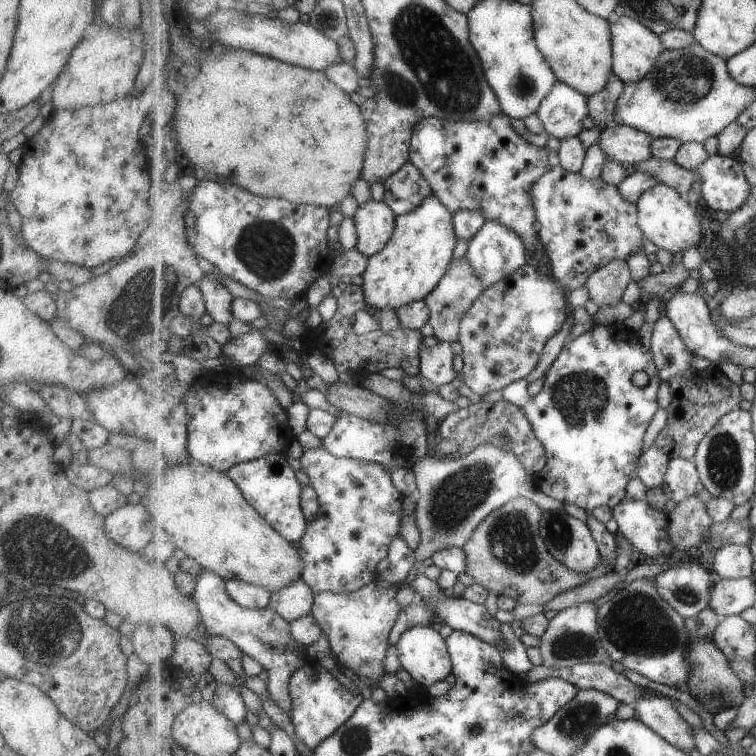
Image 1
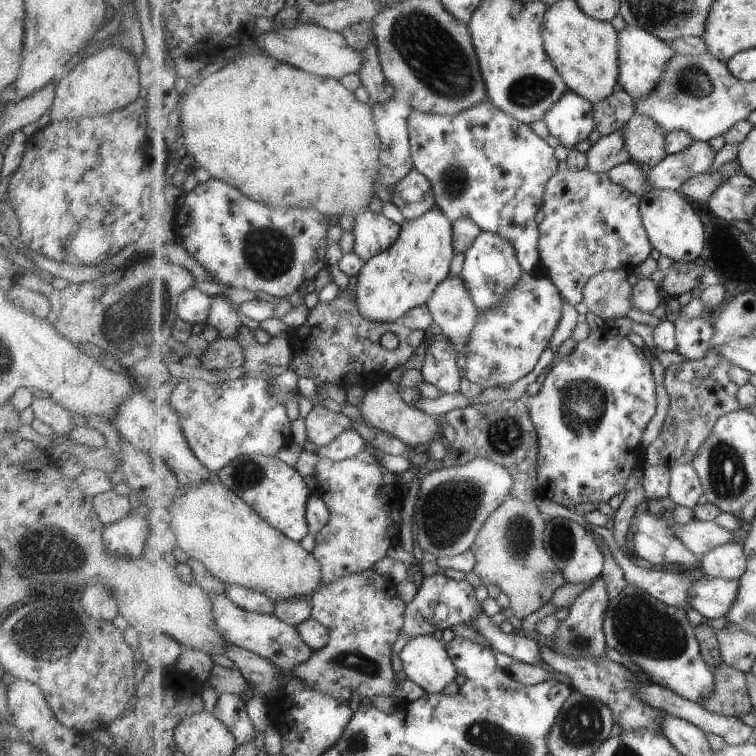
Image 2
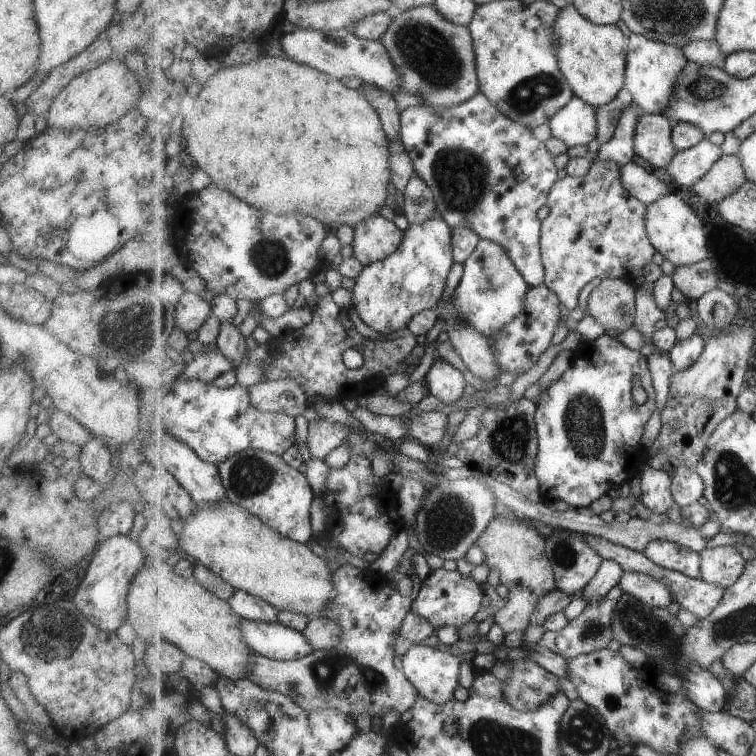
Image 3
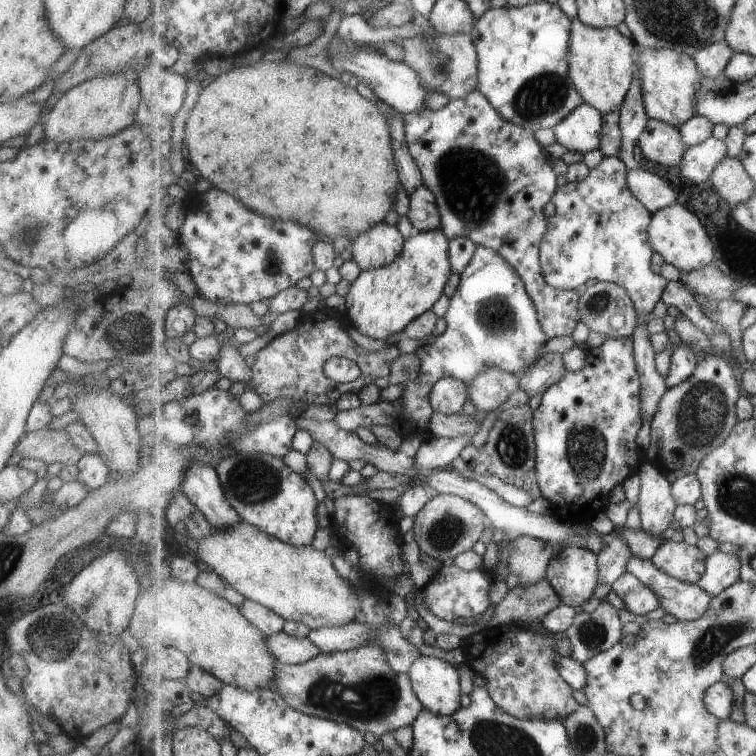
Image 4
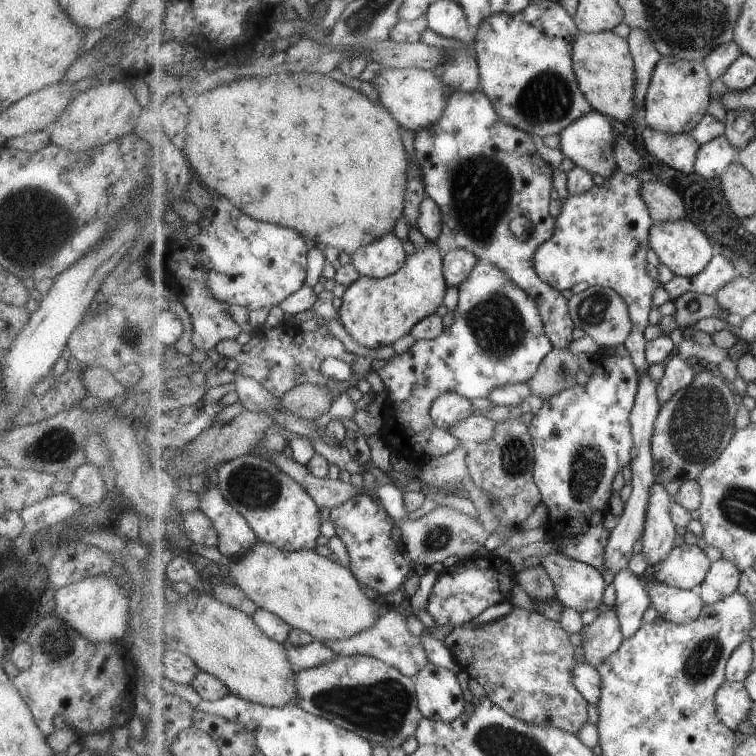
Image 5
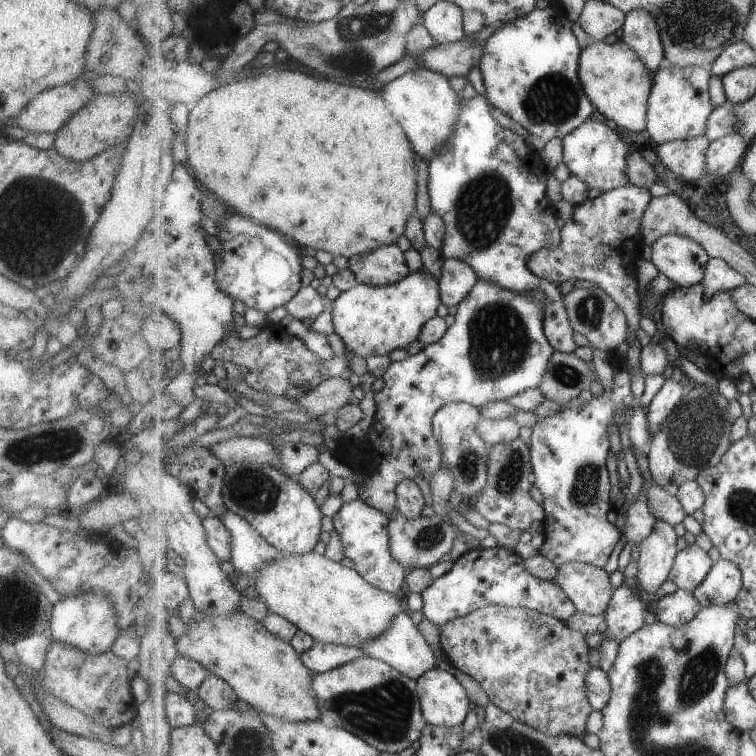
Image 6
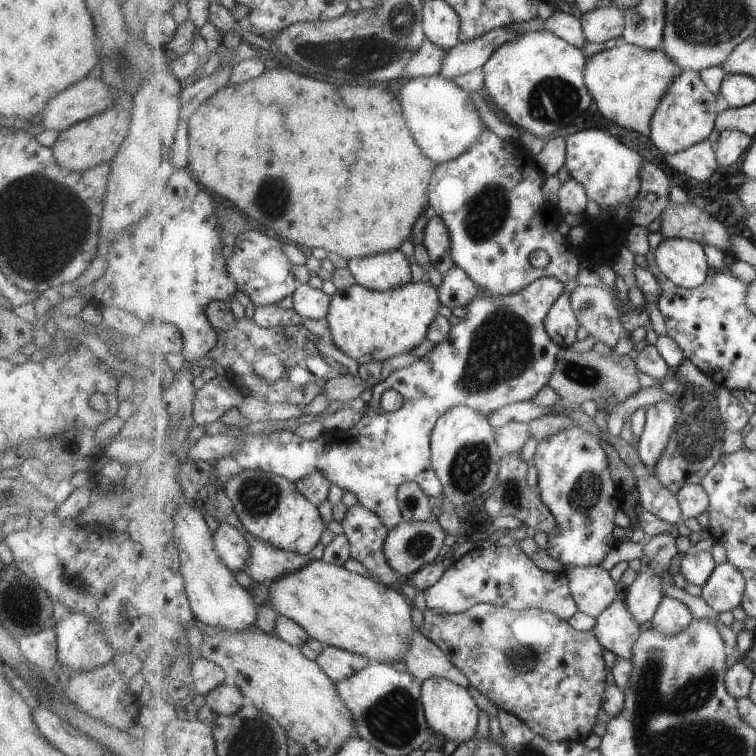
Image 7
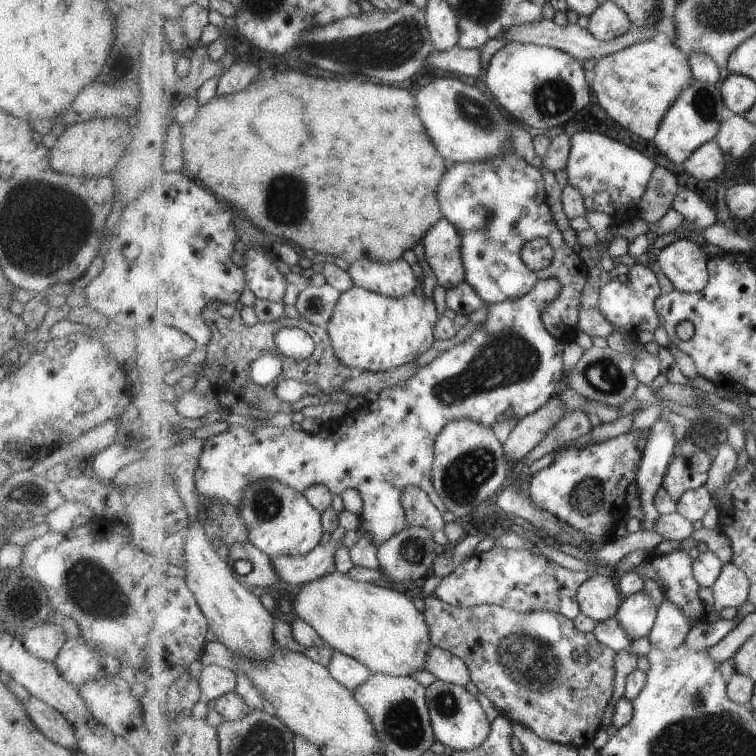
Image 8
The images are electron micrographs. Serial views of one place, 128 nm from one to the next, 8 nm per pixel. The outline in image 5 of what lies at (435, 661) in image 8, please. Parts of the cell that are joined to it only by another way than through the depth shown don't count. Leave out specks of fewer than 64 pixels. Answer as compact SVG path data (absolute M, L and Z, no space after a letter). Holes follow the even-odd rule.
M391 609L386 615L381 617L375 626L369 630L363 630L361 634L348 638L347 640L327 641L325 644L331 646L337 654L349 655L369 655L384 660L389 666L399 669L403 674L411 677L419 674L421 670L429 664L427 652L423 648L422 636L415 636L407 628L407 620L402 610Z

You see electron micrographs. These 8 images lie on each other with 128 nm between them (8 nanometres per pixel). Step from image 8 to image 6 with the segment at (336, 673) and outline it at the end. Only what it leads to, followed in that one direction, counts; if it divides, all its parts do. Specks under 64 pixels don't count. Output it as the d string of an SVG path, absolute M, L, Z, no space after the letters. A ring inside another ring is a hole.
M316 642L311 650L307 650L307 652L301 654L301 658L304 659L305 664L315 674L331 672L331 670L353 662L353 660L365 657L367 657L367 654L360 647L319 642Z

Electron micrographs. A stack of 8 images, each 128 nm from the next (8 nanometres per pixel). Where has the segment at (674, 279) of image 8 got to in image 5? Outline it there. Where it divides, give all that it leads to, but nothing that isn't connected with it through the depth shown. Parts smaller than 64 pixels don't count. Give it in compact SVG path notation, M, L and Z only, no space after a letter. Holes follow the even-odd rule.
M693 221L659 222L650 230L650 245L659 256L659 262L669 266L680 277L696 277L703 272L712 258L719 252L708 237Z

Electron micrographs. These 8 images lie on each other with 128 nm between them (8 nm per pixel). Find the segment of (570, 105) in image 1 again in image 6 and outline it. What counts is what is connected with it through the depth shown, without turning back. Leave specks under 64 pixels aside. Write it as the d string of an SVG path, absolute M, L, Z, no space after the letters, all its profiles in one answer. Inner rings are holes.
M589 120L564 138L564 163L571 172L589 183L589 188L597 188L601 193L611 192L629 184L629 148L621 136L603 121Z

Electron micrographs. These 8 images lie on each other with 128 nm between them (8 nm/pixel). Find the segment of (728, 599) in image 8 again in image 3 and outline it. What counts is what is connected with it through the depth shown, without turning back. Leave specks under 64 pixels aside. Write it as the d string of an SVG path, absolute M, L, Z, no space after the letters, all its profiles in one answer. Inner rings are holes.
M732 545L706 548L701 552L701 579L728 588L745 572L748 561Z

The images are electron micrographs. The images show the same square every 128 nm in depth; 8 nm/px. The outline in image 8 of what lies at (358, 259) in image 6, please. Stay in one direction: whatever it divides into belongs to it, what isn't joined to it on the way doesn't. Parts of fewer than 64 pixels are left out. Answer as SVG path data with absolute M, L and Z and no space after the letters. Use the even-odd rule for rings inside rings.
M362 258L348 269L354 286L393 298L407 298L417 288L417 276L403 258L397 262L377 262Z

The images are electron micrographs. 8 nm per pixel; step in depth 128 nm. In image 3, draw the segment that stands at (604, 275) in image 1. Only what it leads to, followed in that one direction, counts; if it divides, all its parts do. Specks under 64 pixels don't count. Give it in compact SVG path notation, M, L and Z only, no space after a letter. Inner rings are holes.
M602 280L591 292L587 301L587 314L605 329L625 331L634 326L636 286L621 280Z

